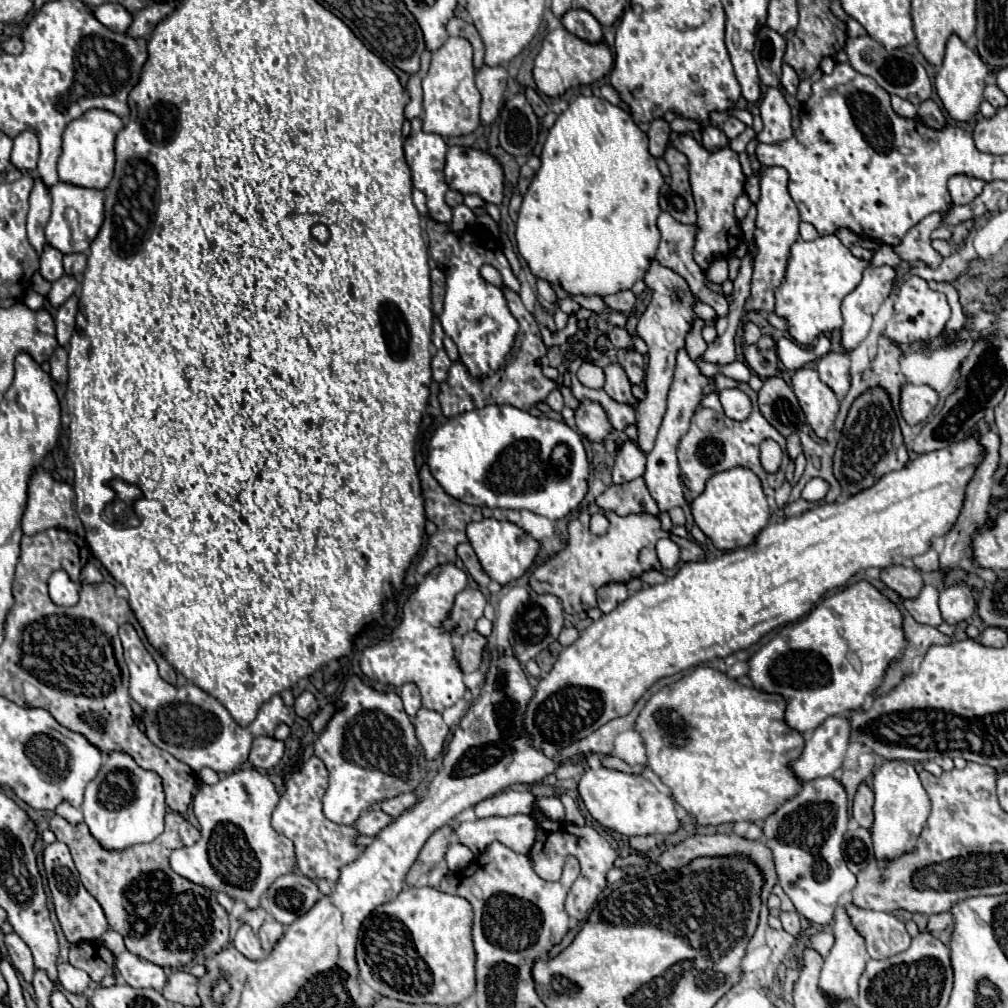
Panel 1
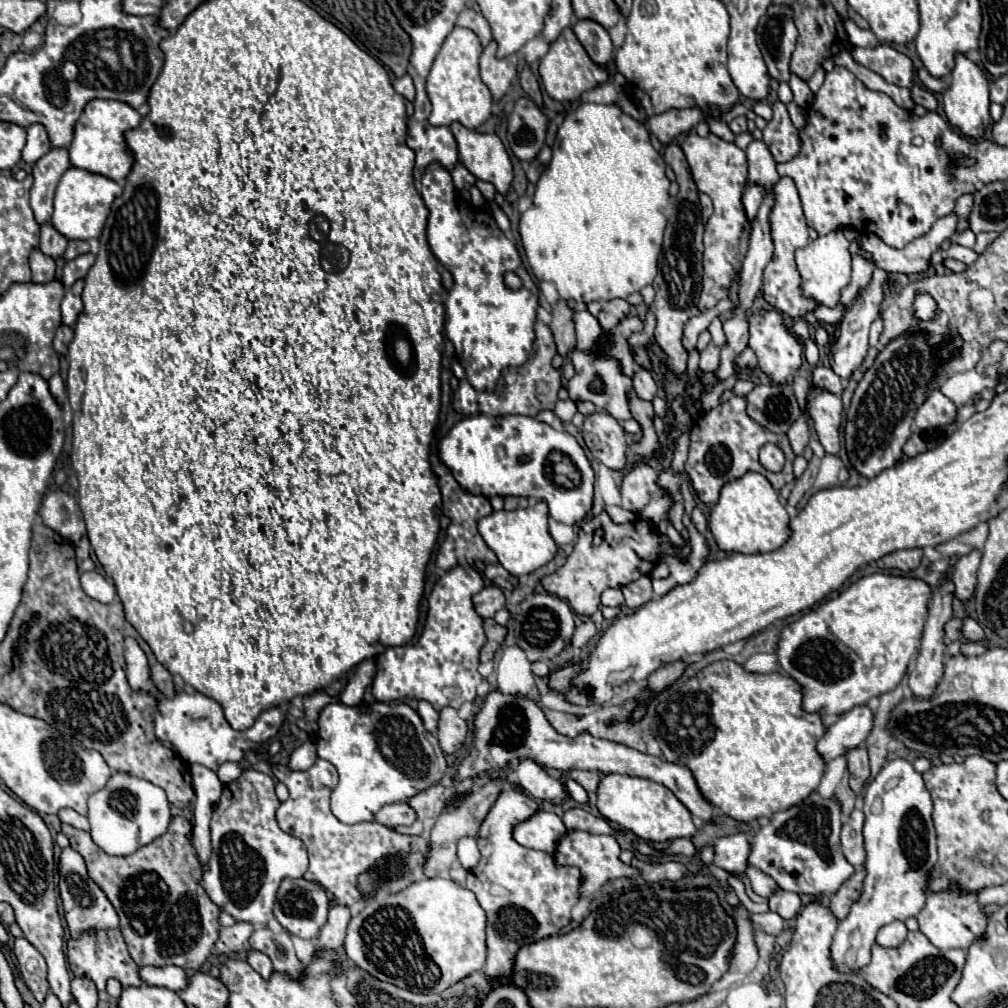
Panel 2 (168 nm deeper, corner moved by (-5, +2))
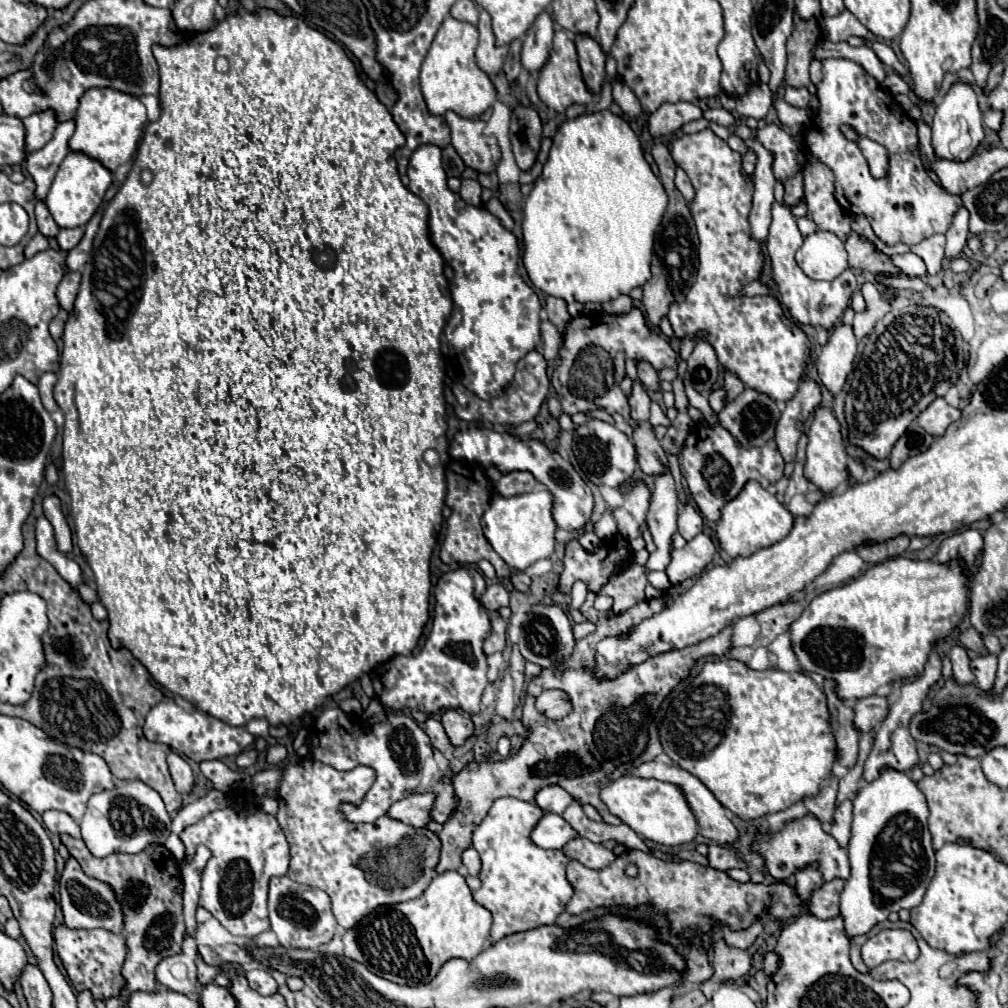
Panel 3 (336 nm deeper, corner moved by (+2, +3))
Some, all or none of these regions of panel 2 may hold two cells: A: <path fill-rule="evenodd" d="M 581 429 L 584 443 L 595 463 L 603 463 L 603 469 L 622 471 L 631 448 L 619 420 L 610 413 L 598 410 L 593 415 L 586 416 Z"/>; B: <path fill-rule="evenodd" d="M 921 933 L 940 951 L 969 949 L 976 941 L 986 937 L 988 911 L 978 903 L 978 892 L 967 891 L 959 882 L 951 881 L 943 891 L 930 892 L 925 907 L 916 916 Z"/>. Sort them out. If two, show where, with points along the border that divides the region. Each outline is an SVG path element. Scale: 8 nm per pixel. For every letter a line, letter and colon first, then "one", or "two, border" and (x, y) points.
A: one
B: one

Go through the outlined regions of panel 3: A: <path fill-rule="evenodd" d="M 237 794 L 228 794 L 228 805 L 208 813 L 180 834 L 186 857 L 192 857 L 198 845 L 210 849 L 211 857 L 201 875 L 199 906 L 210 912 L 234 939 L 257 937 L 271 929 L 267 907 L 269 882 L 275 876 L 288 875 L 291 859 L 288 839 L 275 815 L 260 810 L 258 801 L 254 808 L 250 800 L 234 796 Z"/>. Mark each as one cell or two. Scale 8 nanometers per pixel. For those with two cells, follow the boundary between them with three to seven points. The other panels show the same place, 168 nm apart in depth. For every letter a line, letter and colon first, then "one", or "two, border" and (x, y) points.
A: one

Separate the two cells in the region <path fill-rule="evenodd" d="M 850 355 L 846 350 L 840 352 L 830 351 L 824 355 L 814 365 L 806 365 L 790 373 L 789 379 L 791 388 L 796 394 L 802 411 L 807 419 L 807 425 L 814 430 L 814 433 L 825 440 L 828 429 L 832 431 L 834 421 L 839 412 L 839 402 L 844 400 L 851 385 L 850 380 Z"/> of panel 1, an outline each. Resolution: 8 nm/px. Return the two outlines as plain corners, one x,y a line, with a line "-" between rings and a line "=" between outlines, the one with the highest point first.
846,350
838,353
830,351
814,363
820,380
834,391
839,401
844,400
851,387
850,360
849,352
=
812,364
797,369
789,377
792,377
789,383
806,415
807,425
818,437
828,439
826,433
828,429
832,431
839,412
840,401
834,391
820,380
820,375

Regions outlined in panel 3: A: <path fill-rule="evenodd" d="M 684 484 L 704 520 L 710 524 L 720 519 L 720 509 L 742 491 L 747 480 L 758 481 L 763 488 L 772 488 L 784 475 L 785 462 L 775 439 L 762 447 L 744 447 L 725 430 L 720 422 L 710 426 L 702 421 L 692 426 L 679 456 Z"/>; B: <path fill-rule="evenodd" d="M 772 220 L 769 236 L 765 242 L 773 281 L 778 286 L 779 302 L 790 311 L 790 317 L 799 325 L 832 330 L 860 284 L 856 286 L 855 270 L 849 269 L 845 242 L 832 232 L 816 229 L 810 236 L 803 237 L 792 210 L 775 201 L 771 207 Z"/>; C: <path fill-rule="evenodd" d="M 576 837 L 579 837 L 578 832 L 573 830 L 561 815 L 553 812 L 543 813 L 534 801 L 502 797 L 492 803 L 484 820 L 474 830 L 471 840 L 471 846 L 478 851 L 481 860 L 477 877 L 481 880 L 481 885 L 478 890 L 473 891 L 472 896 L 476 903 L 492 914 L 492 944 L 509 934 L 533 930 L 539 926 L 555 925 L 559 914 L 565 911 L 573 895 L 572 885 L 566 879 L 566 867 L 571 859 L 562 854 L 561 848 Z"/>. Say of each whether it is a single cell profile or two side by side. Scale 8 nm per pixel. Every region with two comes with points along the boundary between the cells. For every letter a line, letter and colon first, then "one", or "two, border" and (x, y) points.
A: one
B: two, border (803, 237), (796, 248), (794, 259), (809, 277), (830, 280), (848, 269)
C: two, border (543, 813), (533, 826), (529, 837), (539, 847), (560, 849)

